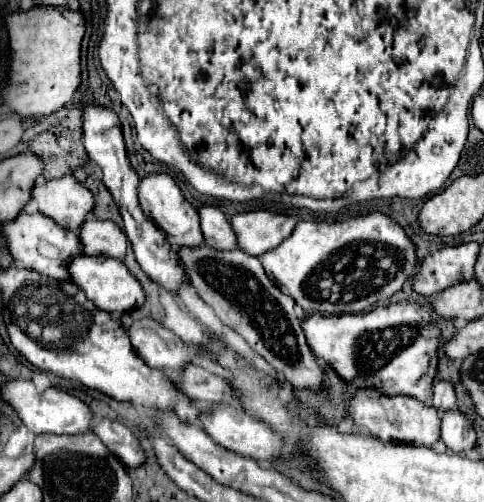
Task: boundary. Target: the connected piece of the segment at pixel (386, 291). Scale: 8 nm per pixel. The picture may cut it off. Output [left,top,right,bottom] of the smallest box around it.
[261,211,417,315]

